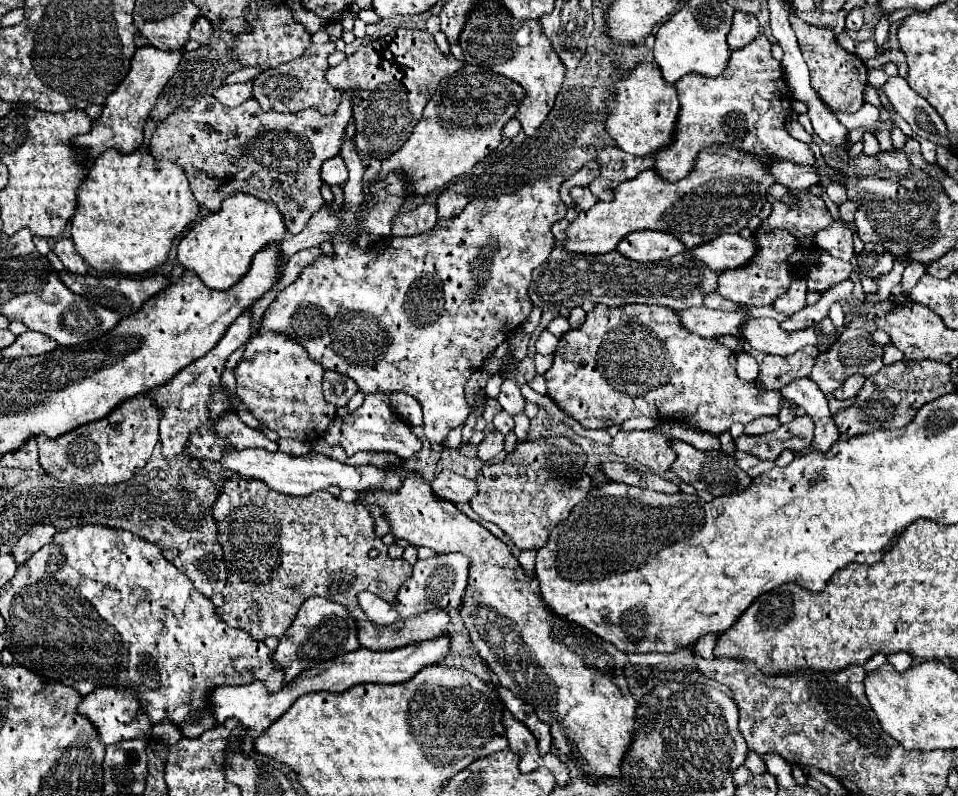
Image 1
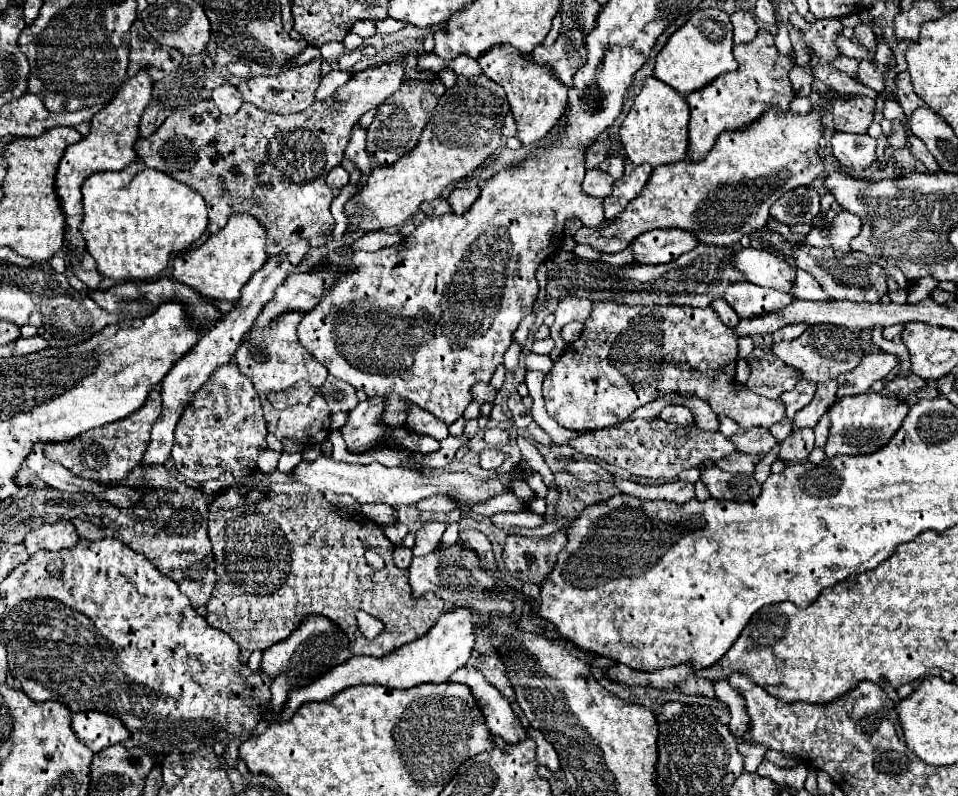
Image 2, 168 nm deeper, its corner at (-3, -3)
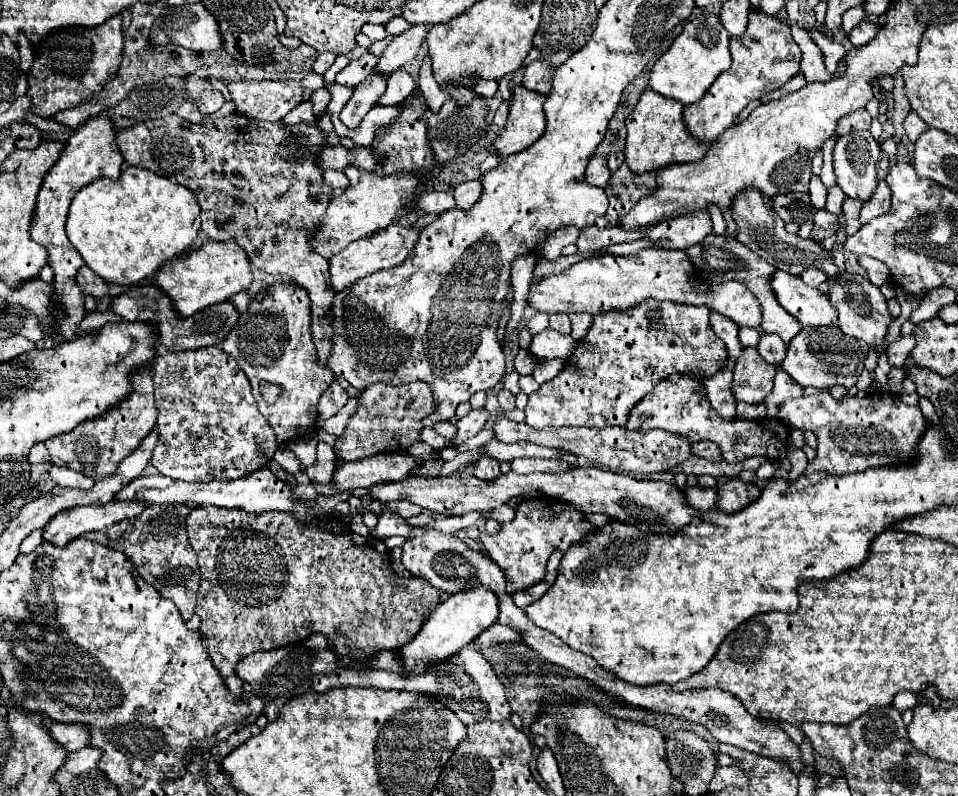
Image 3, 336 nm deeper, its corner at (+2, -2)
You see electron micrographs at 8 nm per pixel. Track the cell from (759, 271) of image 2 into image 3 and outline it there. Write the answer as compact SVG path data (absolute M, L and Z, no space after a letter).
M777 270L773 274L773 292L781 306L793 314L803 326L837 326L837 308L831 304L829 294L807 286L799 276Z

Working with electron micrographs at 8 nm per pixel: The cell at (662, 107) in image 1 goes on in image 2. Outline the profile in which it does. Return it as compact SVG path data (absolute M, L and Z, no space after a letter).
M646 77L630 113L620 127L620 139L626 155L634 165L650 163L652 167L686 159L688 149L688 103L678 91L656 77Z

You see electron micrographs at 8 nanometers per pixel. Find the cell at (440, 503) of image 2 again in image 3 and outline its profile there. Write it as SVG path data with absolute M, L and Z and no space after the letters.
M399 500L399 502L387 502L385 508L401 518L411 518L411 516L419 516L419 512L423 512L419 506L413 506L413 502L407 502L407 500Z

